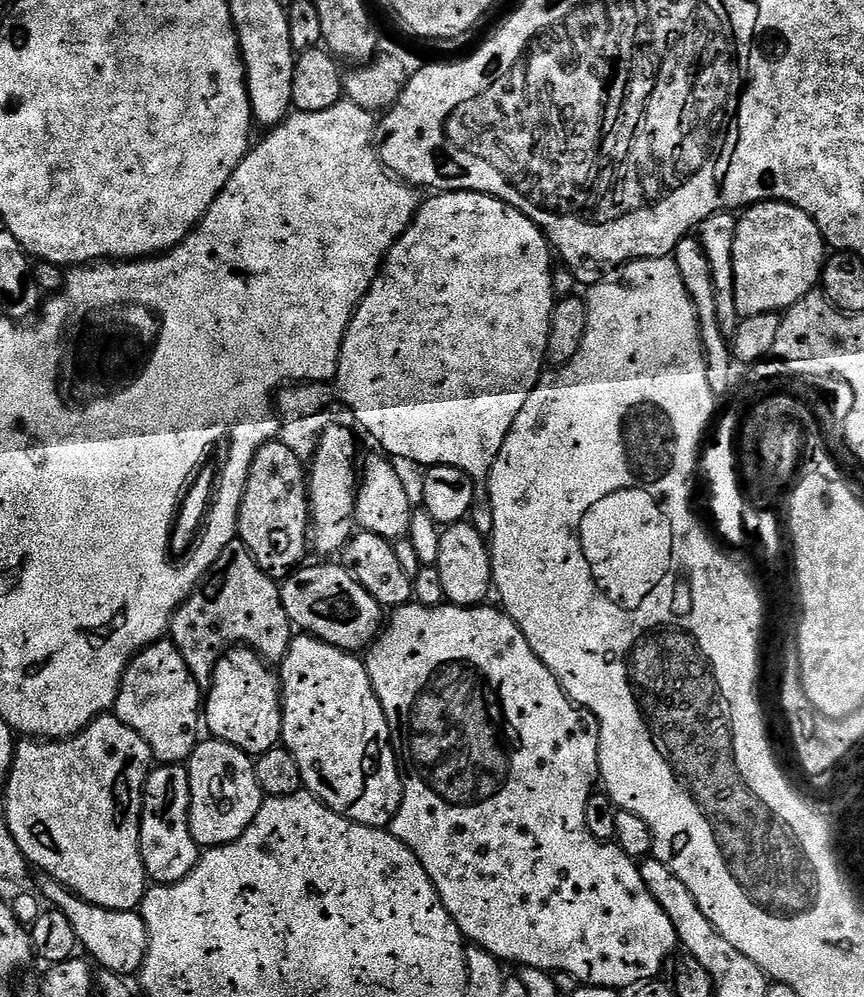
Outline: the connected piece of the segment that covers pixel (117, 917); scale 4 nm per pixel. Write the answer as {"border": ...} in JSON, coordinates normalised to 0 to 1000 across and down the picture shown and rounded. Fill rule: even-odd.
{"border":[[[59,881],[47,882],[44,895],[52,904],[56,903],[64,914],[76,917],[81,929],[86,929],[89,948],[103,955],[101,958],[119,974],[131,975],[145,981],[153,981],[161,976],[167,962],[171,956],[171,934],[169,925],[163,921],[161,914],[154,913],[123,913],[100,905],[87,895],[82,895],[76,889],[72,889],[66,883]]]}

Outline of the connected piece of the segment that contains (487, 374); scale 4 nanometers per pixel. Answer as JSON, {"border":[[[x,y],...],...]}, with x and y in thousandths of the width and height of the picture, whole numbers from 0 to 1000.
{"border":[[[510,193],[497,197],[500,198],[492,200],[483,209],[481,218],[473,229],[446,255],[440,274],[433,279],[428,291],[407,317],[389,368],[388,396],[392,404],[407,414],[409,422],[413,426],[417,424],[446,449],[443,452],[450,458],[459,462],[478,461],[495,469],[525,467],[538,473],[547,483],[560,483],[581,451],[581,443],[586,443],[586,435],[590,435],[590,427],[595,427],[595,419],[600,419],[604,407],[609,407],[609,399],[613,399],[632,369],[641,308],[641,253],[637,248],[635,238],[631,237],[618,222],[574,197],[565,197],[560,193]]]}

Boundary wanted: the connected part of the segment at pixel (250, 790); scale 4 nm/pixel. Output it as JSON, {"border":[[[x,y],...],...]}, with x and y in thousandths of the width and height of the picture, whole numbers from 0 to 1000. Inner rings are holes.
{"border":[[[236,740],[220,756],[215,769],[220,780],[218,819],[220,820],[220,837],[225,841],[225,845],[230,847],[233,852],[240,853],[242,851],[256,851],[275,841],[280,841],[280,837],[285,837],[289,824],[294,824],[299,812],[306,807],[308,801],[306,793],[299,788],[293,759],[288,758],[286,754],[266,748],[266,744],[257,744],[249,740]]]}

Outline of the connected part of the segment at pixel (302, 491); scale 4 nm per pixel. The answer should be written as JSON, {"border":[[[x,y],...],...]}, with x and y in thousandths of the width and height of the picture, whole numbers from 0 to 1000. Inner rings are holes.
{"border":[[[323,439],[304,445],[294,455],[273,533],[277,542],[292,553],[301,571],[316,579],[328,579],[348,569],[356,550],[359,554],[356,479],[354,465]]]}

